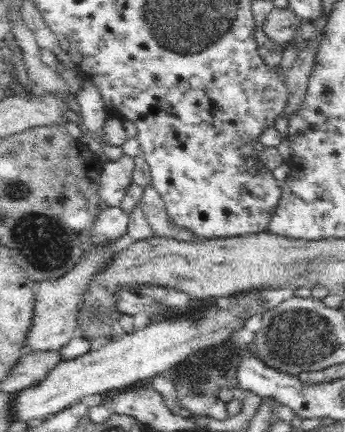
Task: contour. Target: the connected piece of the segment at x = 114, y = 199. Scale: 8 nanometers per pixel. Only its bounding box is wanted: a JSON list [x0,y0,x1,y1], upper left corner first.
[98,155,134,207]

